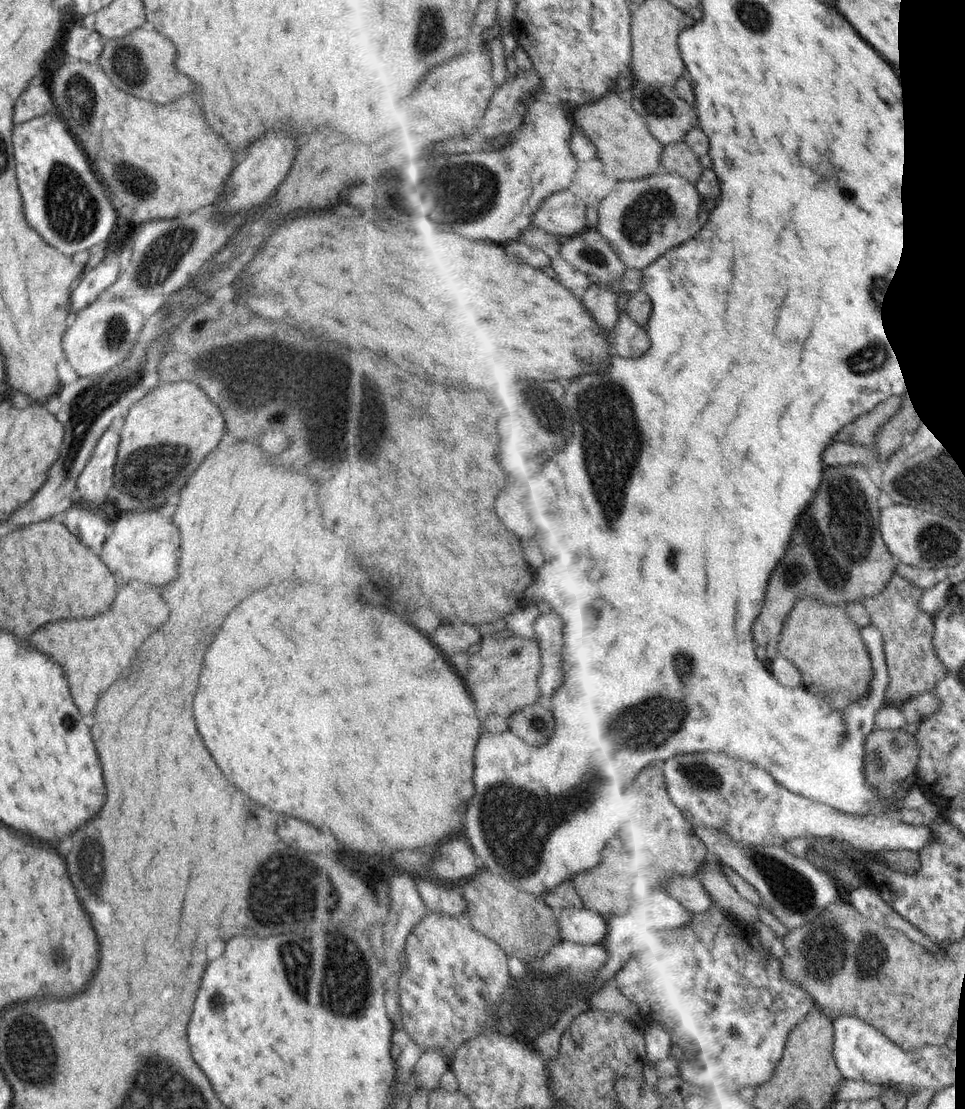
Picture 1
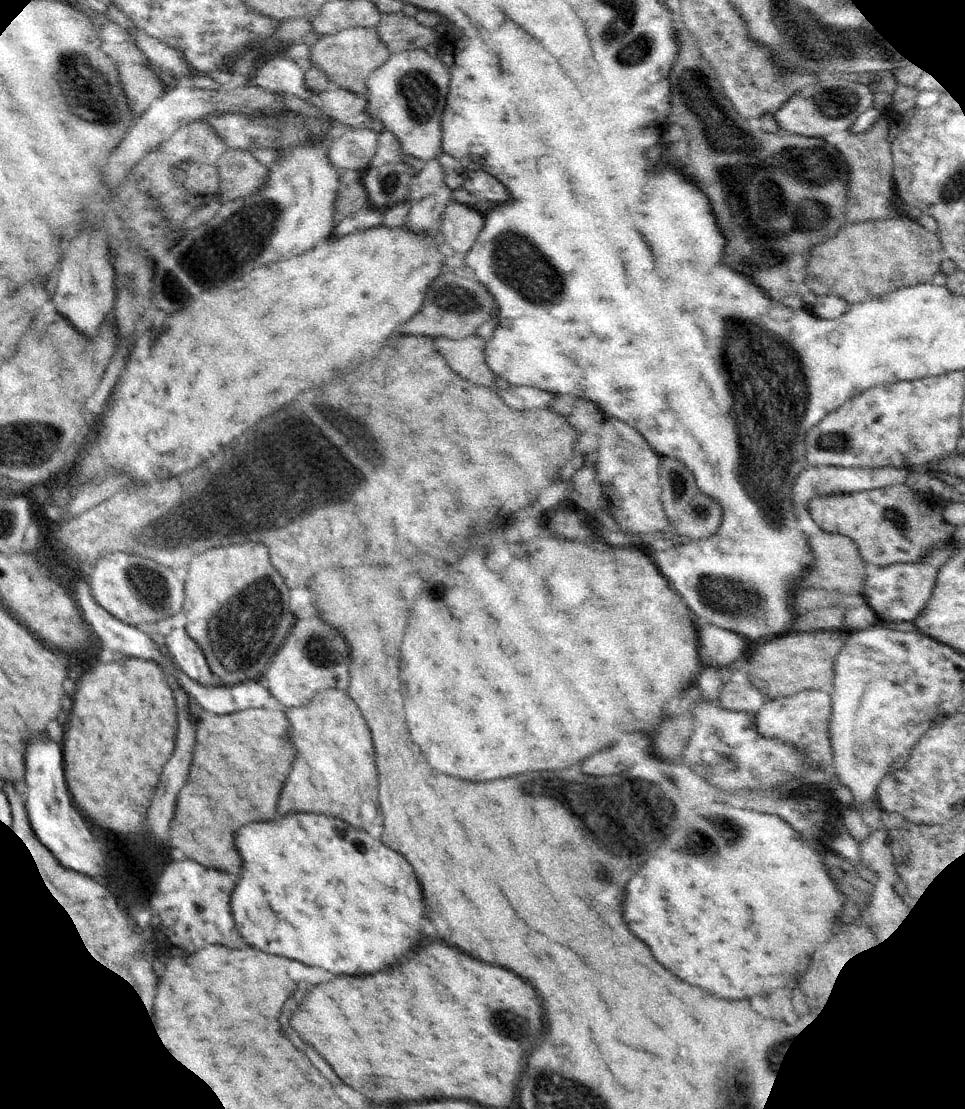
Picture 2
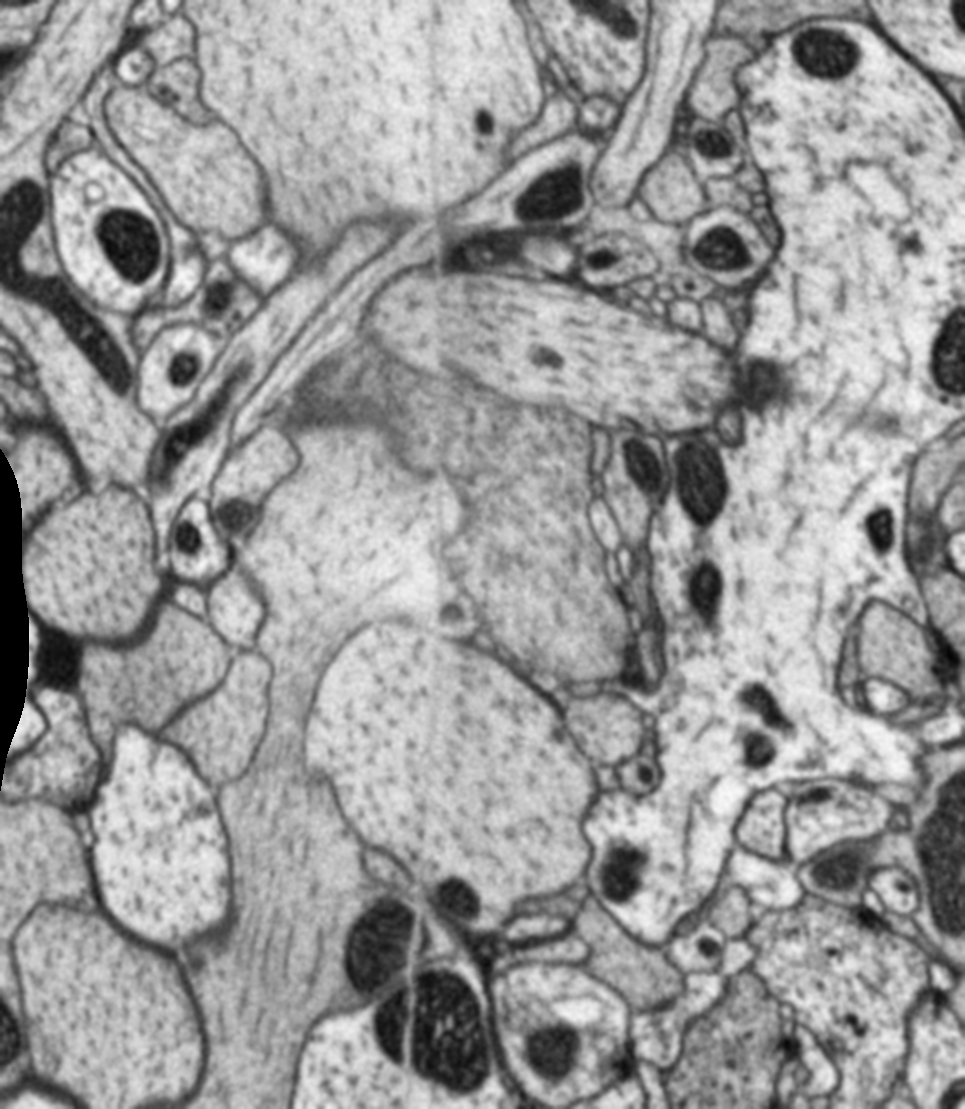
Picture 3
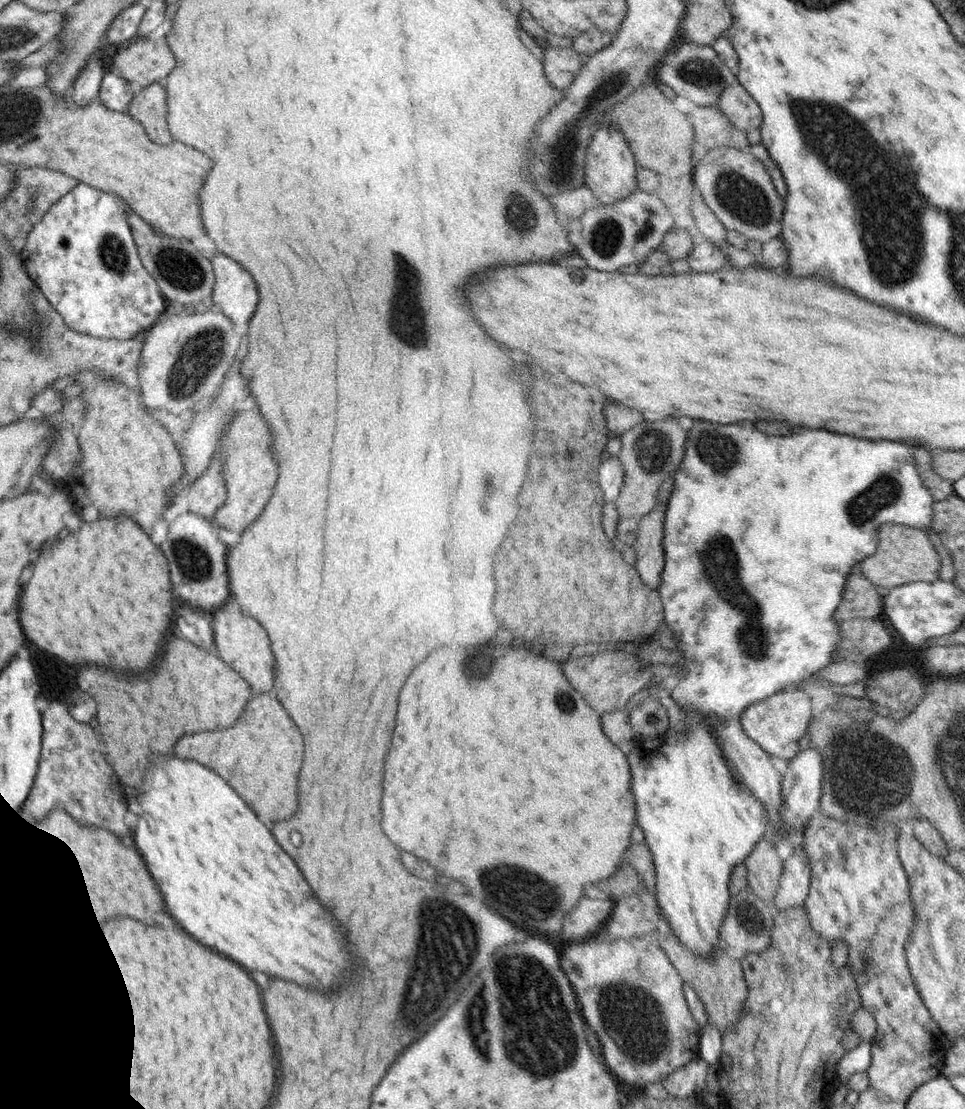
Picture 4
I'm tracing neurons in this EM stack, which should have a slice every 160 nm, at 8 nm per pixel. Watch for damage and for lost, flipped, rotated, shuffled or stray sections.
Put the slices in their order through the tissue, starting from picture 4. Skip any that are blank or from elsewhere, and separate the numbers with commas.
4, 3, 1, 2

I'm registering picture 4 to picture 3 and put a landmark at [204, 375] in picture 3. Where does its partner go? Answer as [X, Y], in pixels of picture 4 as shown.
[202, 377]

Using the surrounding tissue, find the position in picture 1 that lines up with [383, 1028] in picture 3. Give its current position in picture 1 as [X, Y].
[292, 980]

